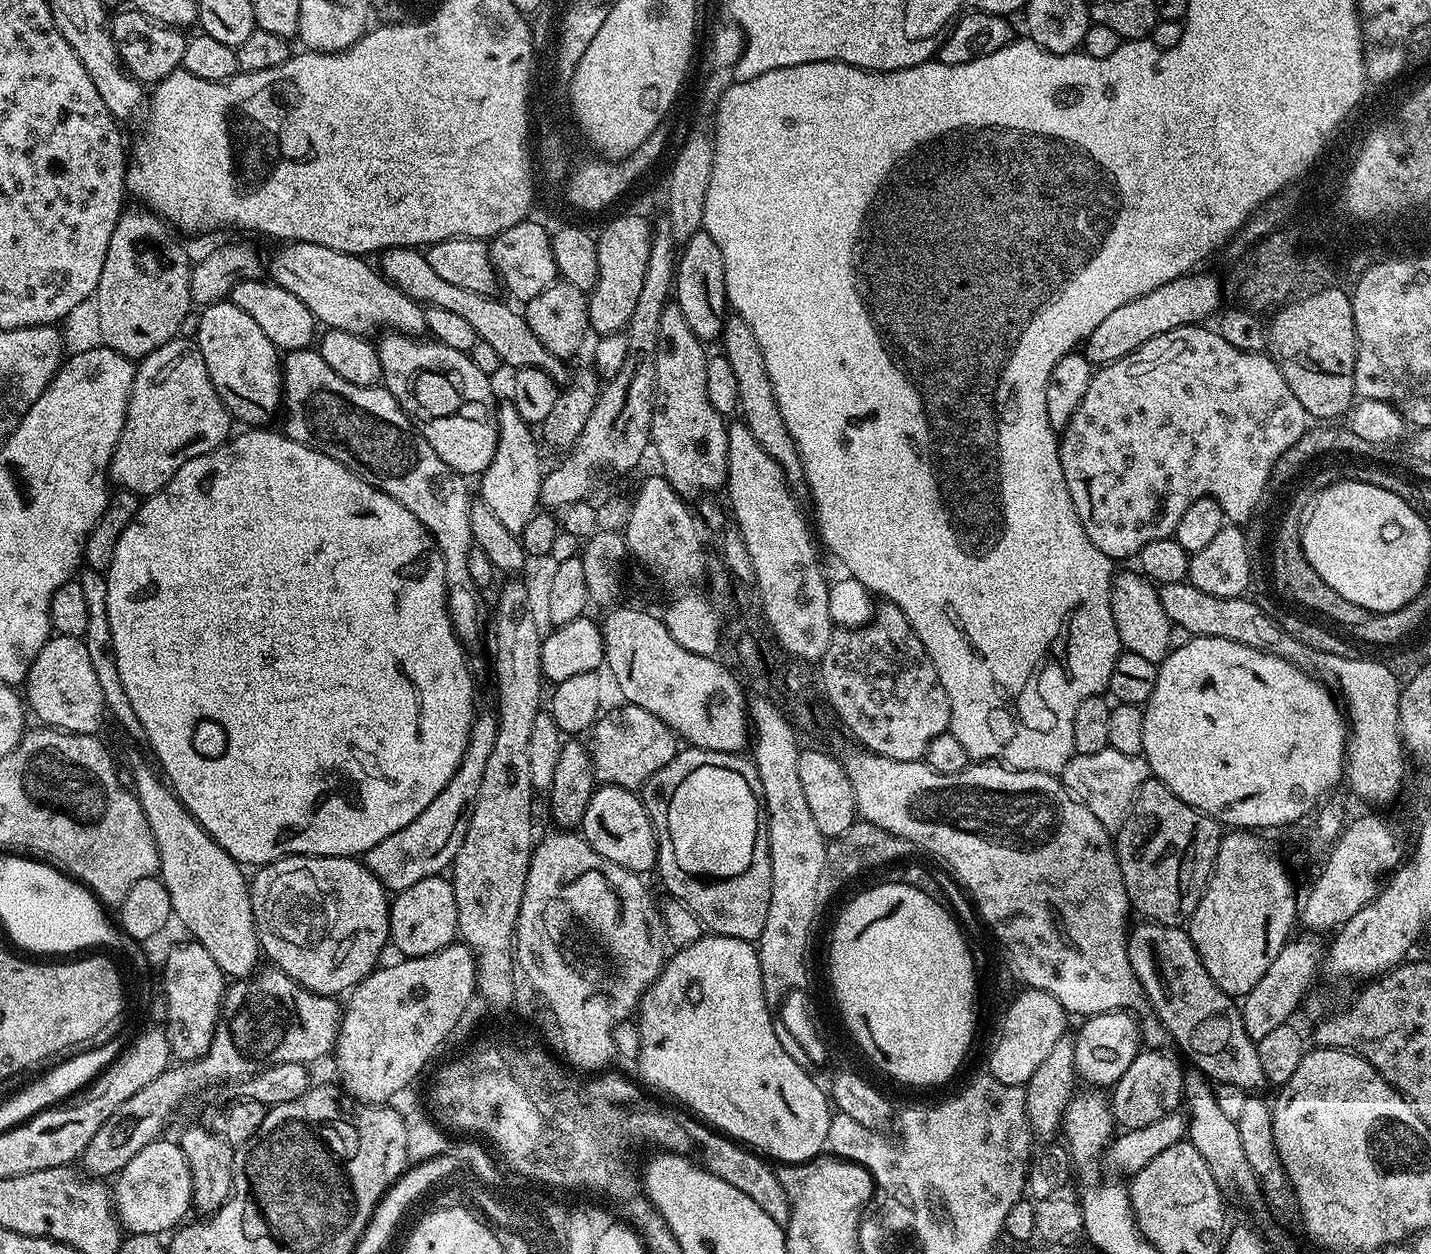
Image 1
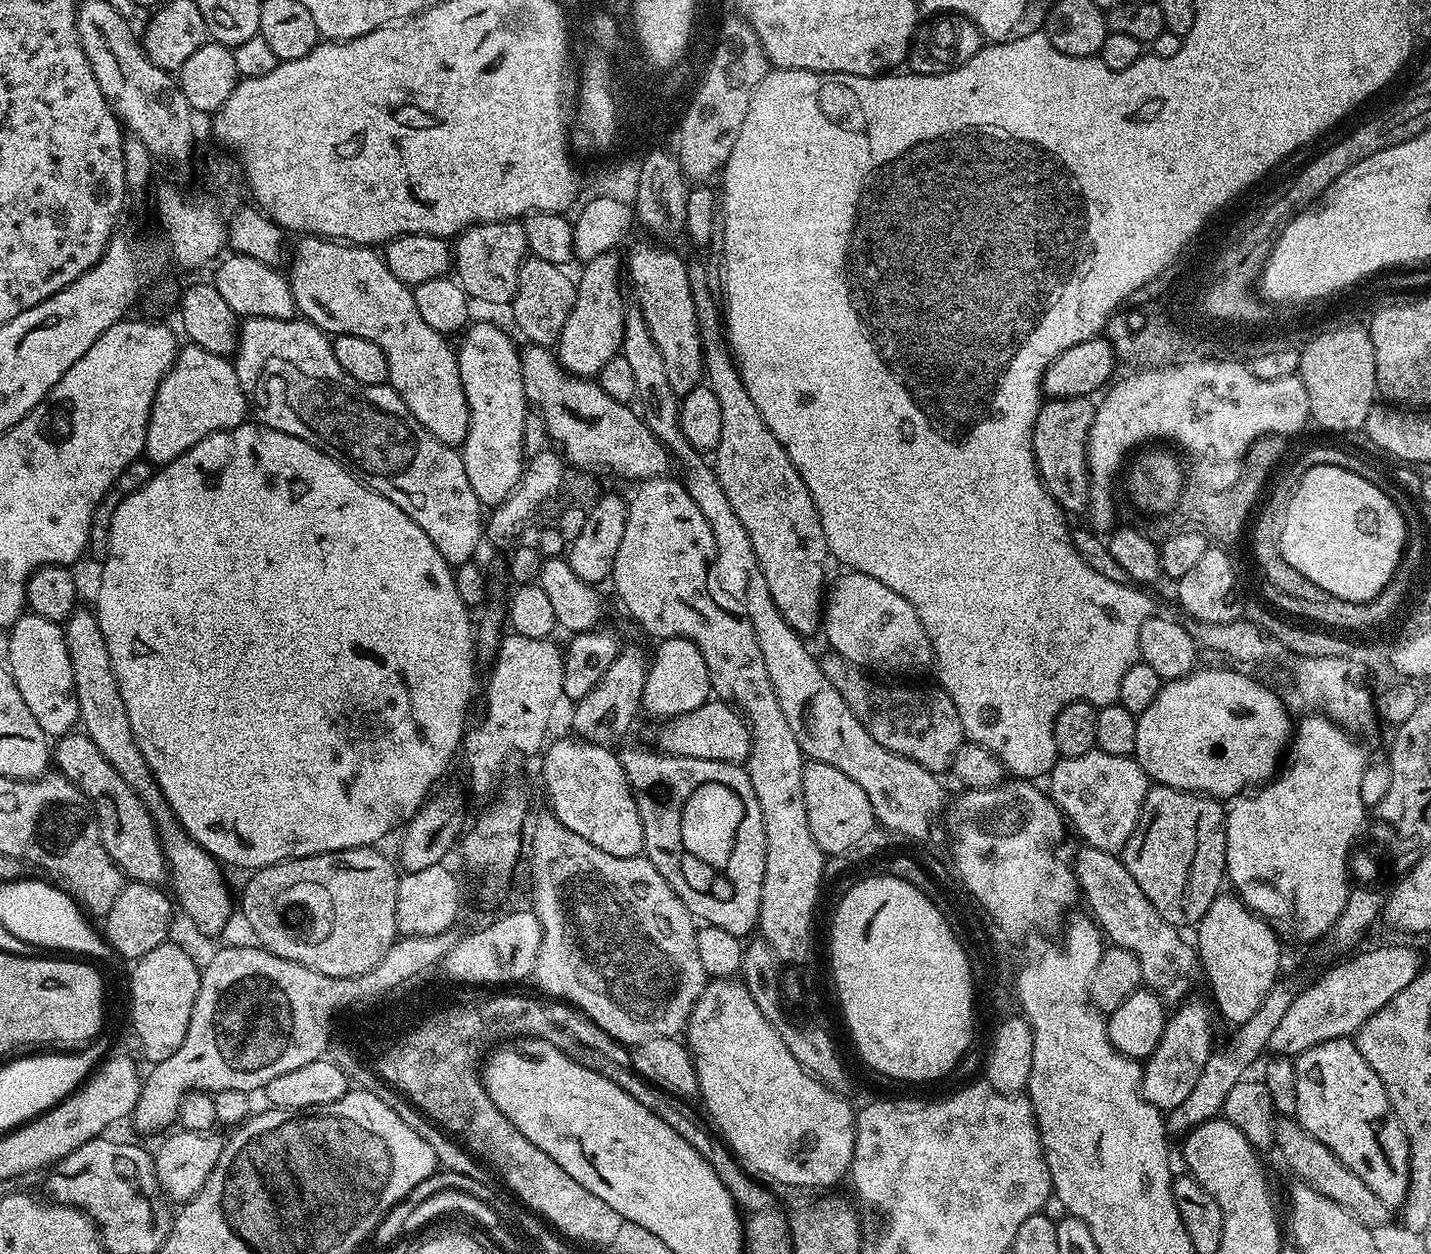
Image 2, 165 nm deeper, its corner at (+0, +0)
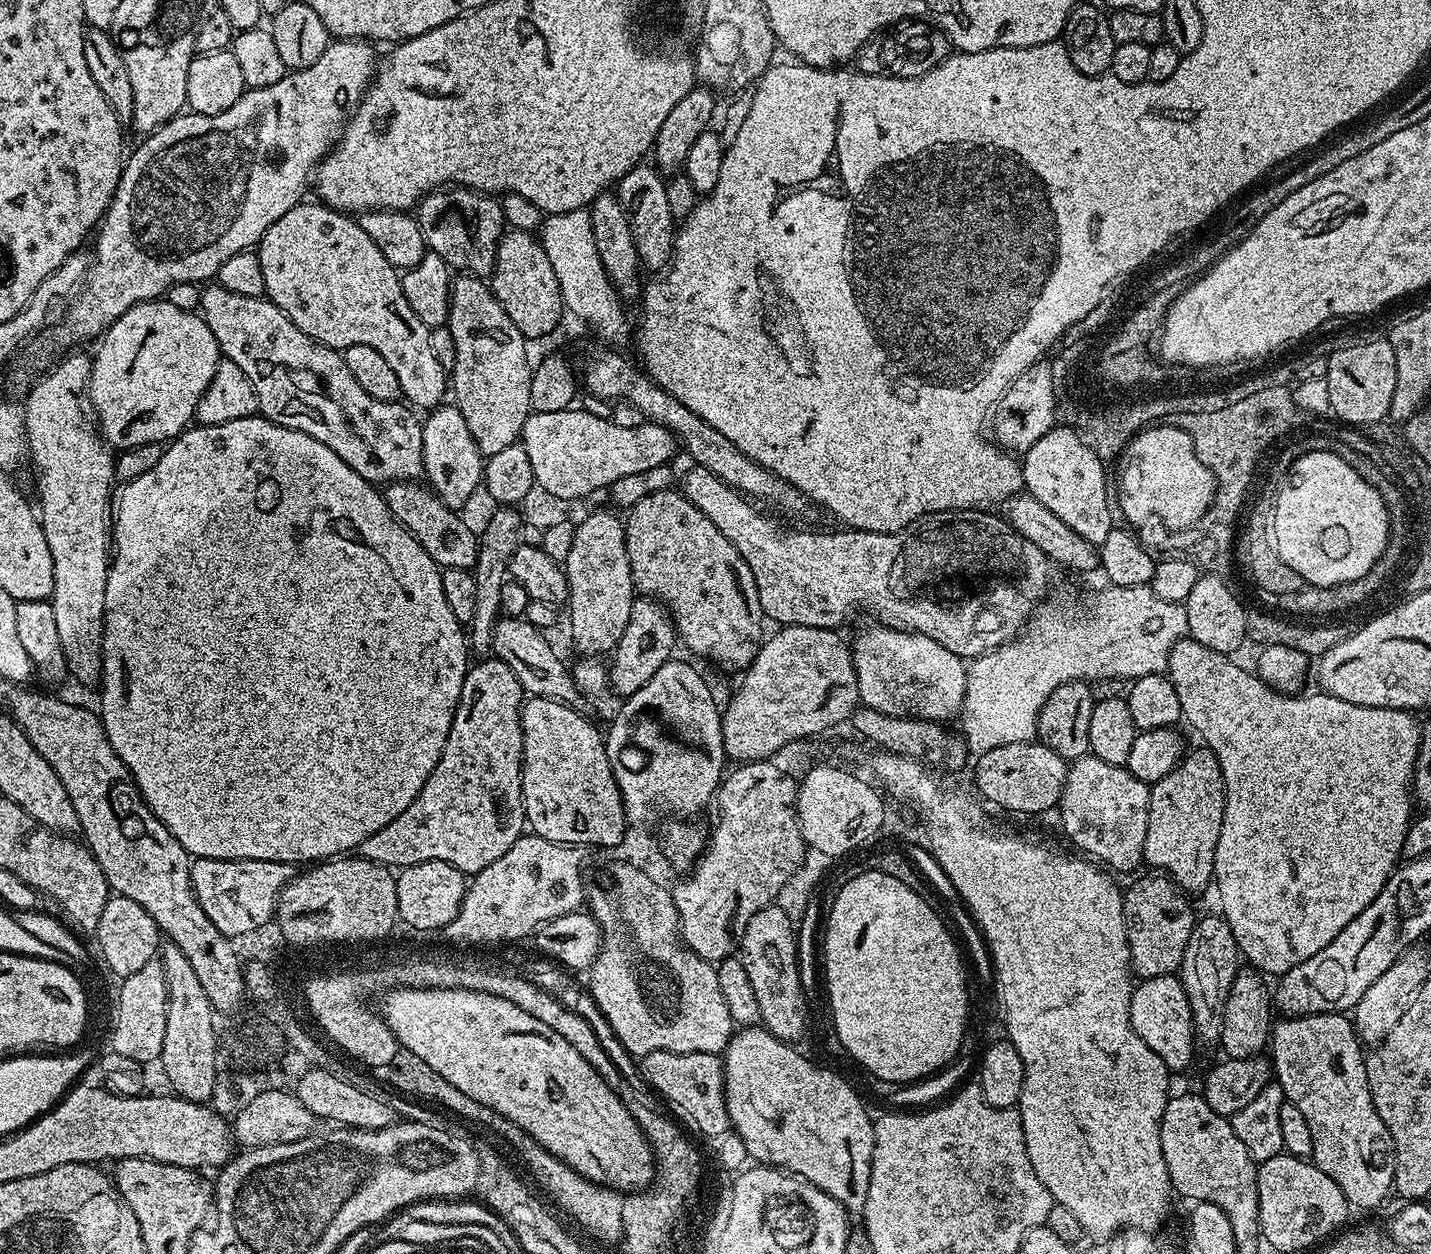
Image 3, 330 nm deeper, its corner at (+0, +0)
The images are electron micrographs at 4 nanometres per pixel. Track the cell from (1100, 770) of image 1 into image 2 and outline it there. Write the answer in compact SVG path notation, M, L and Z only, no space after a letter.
M1093 750L1078 758L1057 759L1050 773L1050 795L1064 813L1067 823L1076 827L1083 843L1090 848L1123 853L1130 834L1140 821L1144 799L1150 787L1148 775L1132 756L1106 754Z

